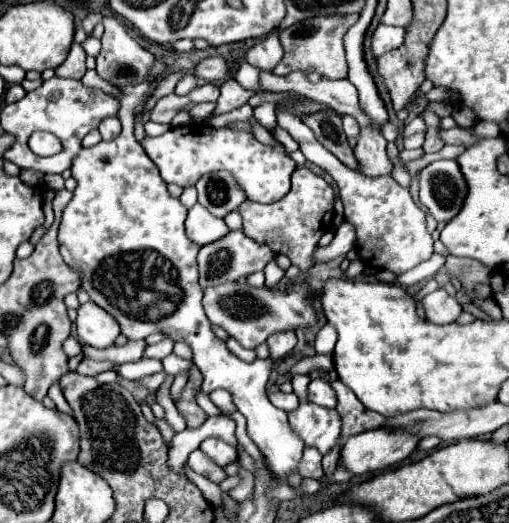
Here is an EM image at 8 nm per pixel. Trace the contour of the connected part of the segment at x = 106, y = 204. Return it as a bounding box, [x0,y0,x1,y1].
[59,58,305,488]

